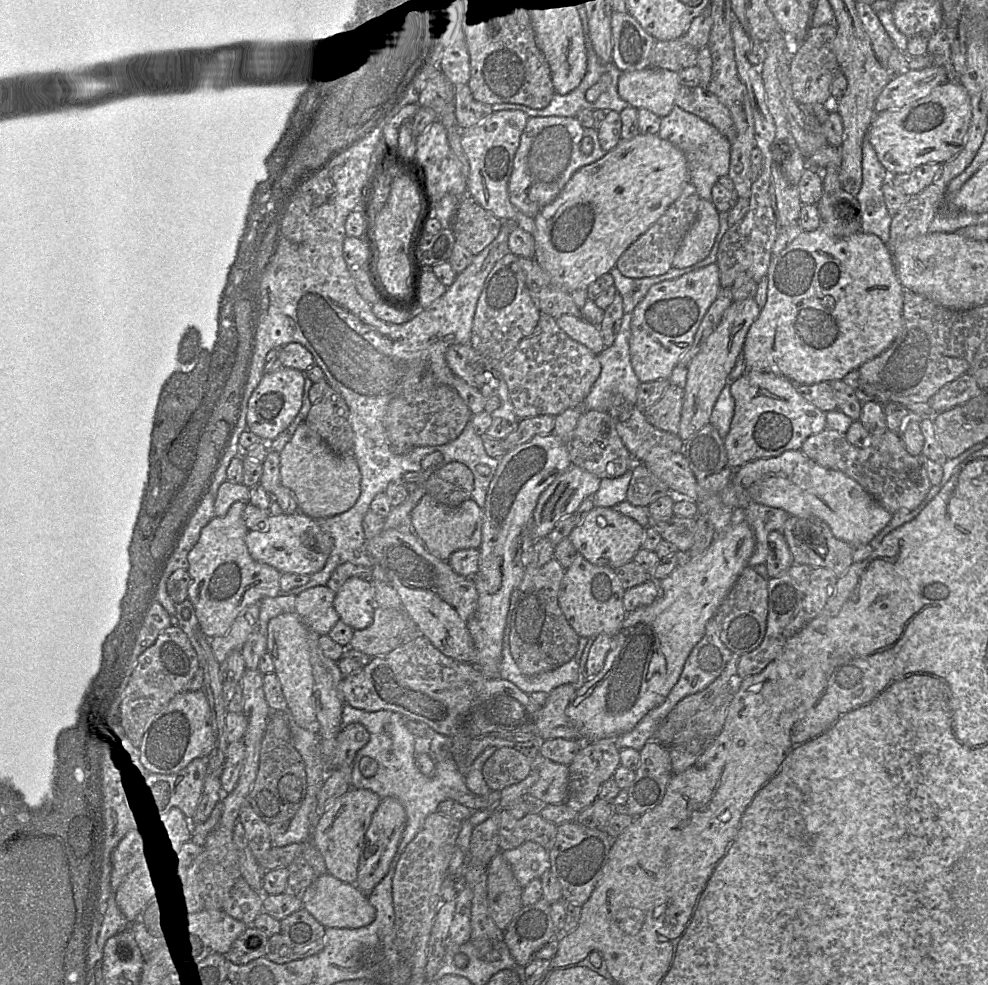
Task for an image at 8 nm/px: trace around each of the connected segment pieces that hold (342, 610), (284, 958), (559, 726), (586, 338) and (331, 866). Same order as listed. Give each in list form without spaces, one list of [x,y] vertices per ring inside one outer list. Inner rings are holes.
[[[349,578],[338,590],[334,608],[340,620],[354,630],[367,628],[374,617],[375,590],[371,581]]]
[[[305,907],[280,921],[280,931],[270,936],[267,957],[278,964],[303,959],[324,948],[324,927]]]
[[[563,684],[553,689],[538,711],[537,736],[543,740],[564,738],[579,740],[579,733],[566,714],[570,698],[577,690],[575,684]]]
[[[567,314],[556,318],[556,323],[571,339],[587,347],[596,356],[604,350],[598,326]]]
[[[351,787],[319,817],[310,838],[323,855],[327,872],[337,879],[356,885],[365,834],[381,801],[371,790]]]

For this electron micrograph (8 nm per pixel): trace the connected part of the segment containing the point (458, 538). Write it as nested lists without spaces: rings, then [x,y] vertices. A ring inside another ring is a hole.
[[[425,494],[411,514],[411,527],[424,546],[442,561],[448,561],[453,552],[477,548],[482,540],[483,513],[471,498],[458,507],[448,507]]]

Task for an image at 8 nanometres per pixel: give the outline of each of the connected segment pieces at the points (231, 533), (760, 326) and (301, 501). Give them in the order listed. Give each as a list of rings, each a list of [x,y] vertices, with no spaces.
[[[235,502],[225,516],[213,517],[188,554],[188,599],[195,609],[201,633],[209,639],[225,635],[246,607],[281,593],[282,573],[268,564],[254,560],[249,553],[246,544],[249,530],[243,519],[247,503]]]
[[[820,226],[814,231],[801,231],[793,242],[779,255],[772,257],[768,272],[767,302],[761,309],[759,316],[751,324],[742,348],[746,371],[764,371],[779,374],[794,384],[814,385],[820,382],[842,380],[850,371],[879,356],[887,350],[901,332],[903,326],[903,292],[904,289],[897,277],[893,255],[882,240],[870,233],[858,231],[848,237],[834,237]]]
[[[305,422],[280,452],[281,485],[291,489],[299,511],[313,519],[332,517],[349,510],[361,492],[361,474],[354,456],[335,454]]]

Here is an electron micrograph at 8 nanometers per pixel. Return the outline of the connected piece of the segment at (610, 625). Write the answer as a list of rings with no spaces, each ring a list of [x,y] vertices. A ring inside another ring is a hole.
[[[578,553],[573,563],[565,569],[558,592],[558,603],[579,637],[601,633],[613,637],[627,615],[623,604],[624,592],[614,568],[592,564]]]

